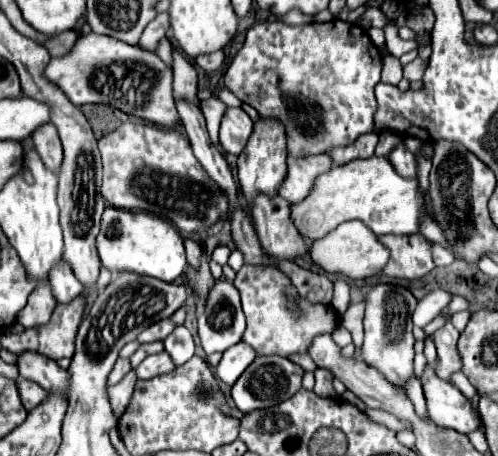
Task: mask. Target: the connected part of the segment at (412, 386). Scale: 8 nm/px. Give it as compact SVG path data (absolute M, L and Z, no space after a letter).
M410 378L404 388L406 388L410 400L414 402L414 408L418 408L416 412L418 412L420 416L426 416L426 402L424 402L424 394L422 394L422 384L420 384L420 380L418 380L418 378Z

